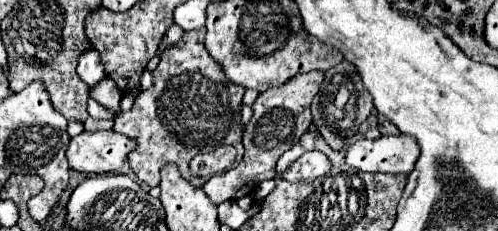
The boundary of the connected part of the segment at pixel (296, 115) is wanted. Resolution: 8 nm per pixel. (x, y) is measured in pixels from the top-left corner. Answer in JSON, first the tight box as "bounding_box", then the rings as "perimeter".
{"bounding_box":[203,70,323,204],"perimeter":[[[315,70],[307,74],[297,74],[295,78],[287,80],[287,84],[259,94],[259,98],[253,104],[253,118],[245,126],[245,132],[243,132],[243,146],[245,146],[243,160],[233,170],[215,174],[203,186],[205,194],[209,196],[213,204],[221,204],[225,200],[237,200],[241,196],[247,196],[251,194],[251,190],[255,190],[255,186],[259,186],[259,182],[275,176],[277,158],[285,150],[289,150],[293,144],[297,144],[303,132],[309,130],[309,124],[311,124],[309,104],[313,96],[319,92],[321,82],[323,82],[323,72]]]}

